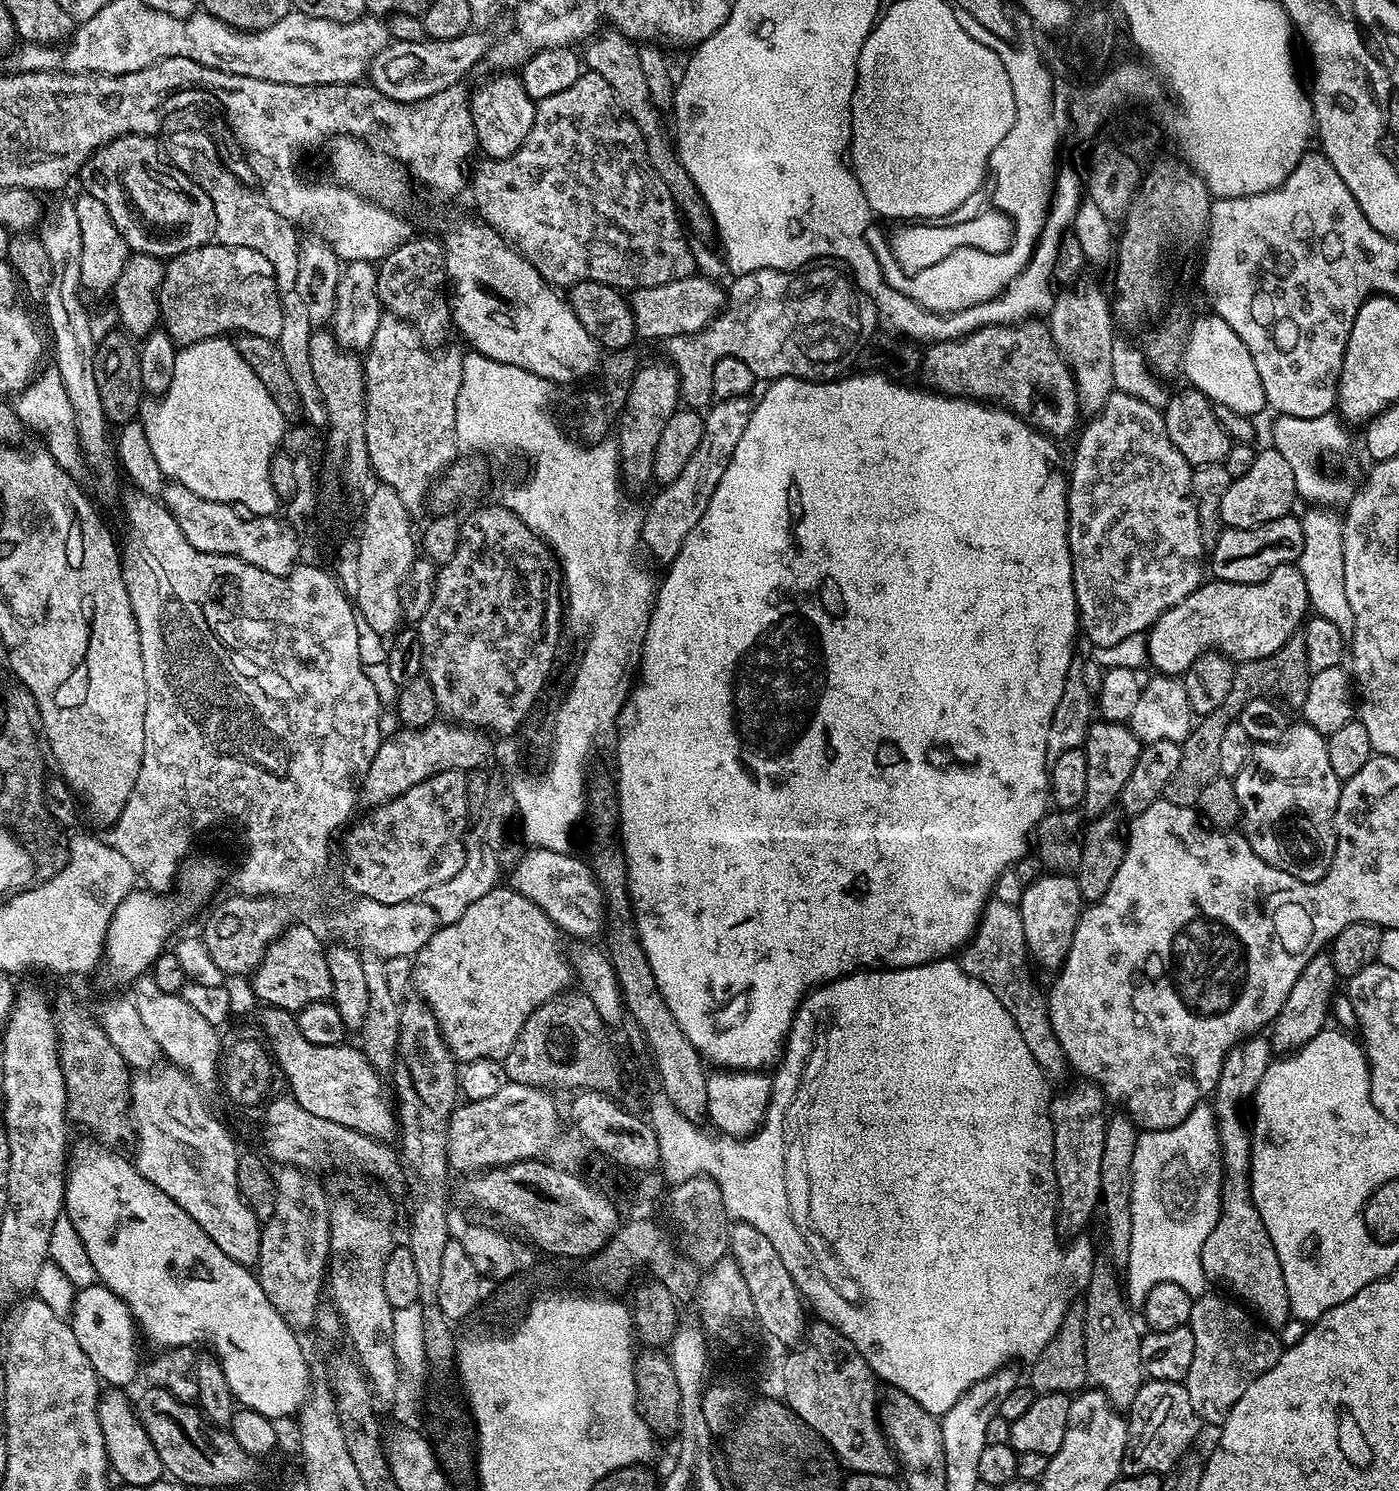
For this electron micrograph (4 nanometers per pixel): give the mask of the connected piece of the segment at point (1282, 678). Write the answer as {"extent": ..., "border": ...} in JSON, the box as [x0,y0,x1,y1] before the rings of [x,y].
{"extent":[1163,634,1313,808],"border":[[[1300,634],[1290,637],[1277,652],[1266,658],[1239,661],[1232,674],[1232,685],[1230,694],[1226,694],[1226,702],[1222,702],[1222,706],[1218,706],[1218,710],[1214,710],[1210,715],[1199,717],[1190,735],[1180,744],[1182,762],[1178,762],[1178,770],[1174,770],[1174,778],[1170,778],[1170,782],[1164,787],[1163,799],[1187,808],[1195,806],[1202,790],[1206,790],[1206,782],[1220,775],[1218,750],[1222,742],[1222,734],[1226,726],[1239,717],[1246,702],[1262,700],[1275,694],[1277,697],[1285,696],[1294,706],[1301,706],[1306,702],[1312,675],[1313,672],[1306,662],[1306,642]]]}

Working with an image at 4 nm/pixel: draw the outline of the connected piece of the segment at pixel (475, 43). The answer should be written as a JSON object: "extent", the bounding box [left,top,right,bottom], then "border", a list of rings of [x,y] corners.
{"extent":[370,30,490,104],"border":[[[470,30],[458,38],[449,40],[429,40],[420,42],[395,41],[389,43],[387,48],[383,48],[377,56],[372,59],[370,69],[370,83],[386,98],[401,100],[407,104],[413,104],[416,100],[426,98],[430,94],[438,94],[446,90],[451,84],[461,83],[465,78],[464,75],[475,66],[479,60],[483,61],[488,55],[490,40],[484,37],[485,33],[480,30]]]}

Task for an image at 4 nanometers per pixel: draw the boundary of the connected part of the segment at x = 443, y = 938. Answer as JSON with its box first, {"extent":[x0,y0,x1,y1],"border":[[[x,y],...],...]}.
{"extent":[412,886,574,1061],"border":[[[511,886],[492,888],[490,894],[482,894],[458,922],[437,927],[430,942],[414,957],[412,983],[419,999],[435,1014],[448,1049],[457,1061],[503,1061],[511,1053],[531,1012],[563,993],[568,983],[573,983],[574,968],[568,960],[564,961],[559,938],[556,923],[537,904],[530,902],[530,898]]]}

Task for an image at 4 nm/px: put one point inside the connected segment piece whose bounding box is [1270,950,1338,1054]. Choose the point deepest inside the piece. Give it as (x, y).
(1307, 1007)

